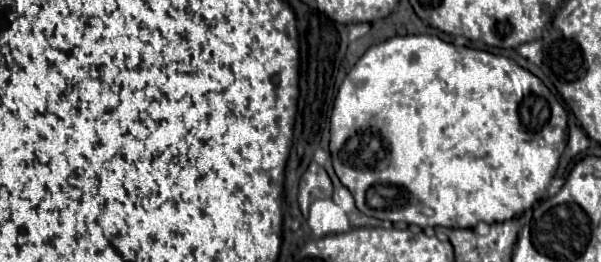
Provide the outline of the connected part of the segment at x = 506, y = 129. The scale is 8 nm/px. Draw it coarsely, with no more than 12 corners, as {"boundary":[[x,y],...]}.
{"boundary":[[370,47],[330,155],[364,215],[472,229],[546,195],[567,112],[512,59]]}

